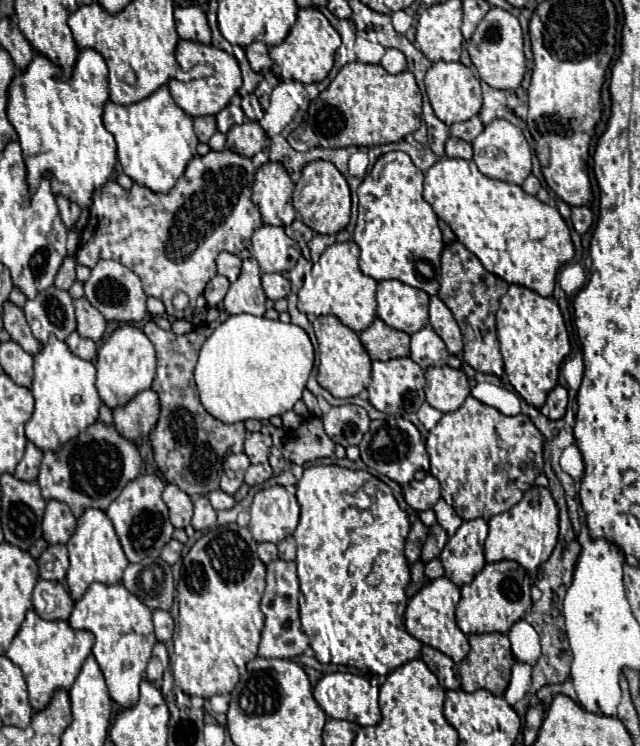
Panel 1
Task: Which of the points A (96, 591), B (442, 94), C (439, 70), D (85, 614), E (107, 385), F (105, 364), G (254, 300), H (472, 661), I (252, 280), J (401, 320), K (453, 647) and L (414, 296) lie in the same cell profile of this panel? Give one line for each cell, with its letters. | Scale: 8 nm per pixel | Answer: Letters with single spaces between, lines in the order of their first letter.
A D
B C
E F
G I
H
J L
K

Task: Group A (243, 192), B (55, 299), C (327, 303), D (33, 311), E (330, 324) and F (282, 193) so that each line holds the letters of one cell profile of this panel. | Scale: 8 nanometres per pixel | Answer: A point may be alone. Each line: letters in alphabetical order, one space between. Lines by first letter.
A
B D
C
E
F

